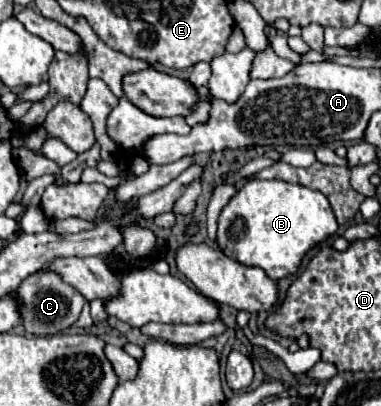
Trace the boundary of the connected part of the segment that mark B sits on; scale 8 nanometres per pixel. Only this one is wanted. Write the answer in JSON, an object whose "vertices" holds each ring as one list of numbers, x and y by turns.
{"vertices":[[250,180,220,212,218,246,240,264,258,266,280,280,296,274,304,256,336,230,336,216,322,192,282,180]]}

